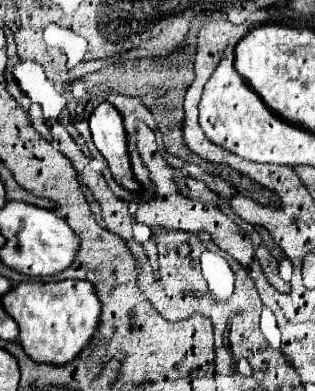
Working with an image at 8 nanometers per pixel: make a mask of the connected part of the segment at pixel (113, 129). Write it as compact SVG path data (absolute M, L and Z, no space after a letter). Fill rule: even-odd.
M101 102L89 116L93 144L105 156L113 178L131 192L141 192L141 184L135 180L131 160L127 152L127 132L121 114L109 104Z

